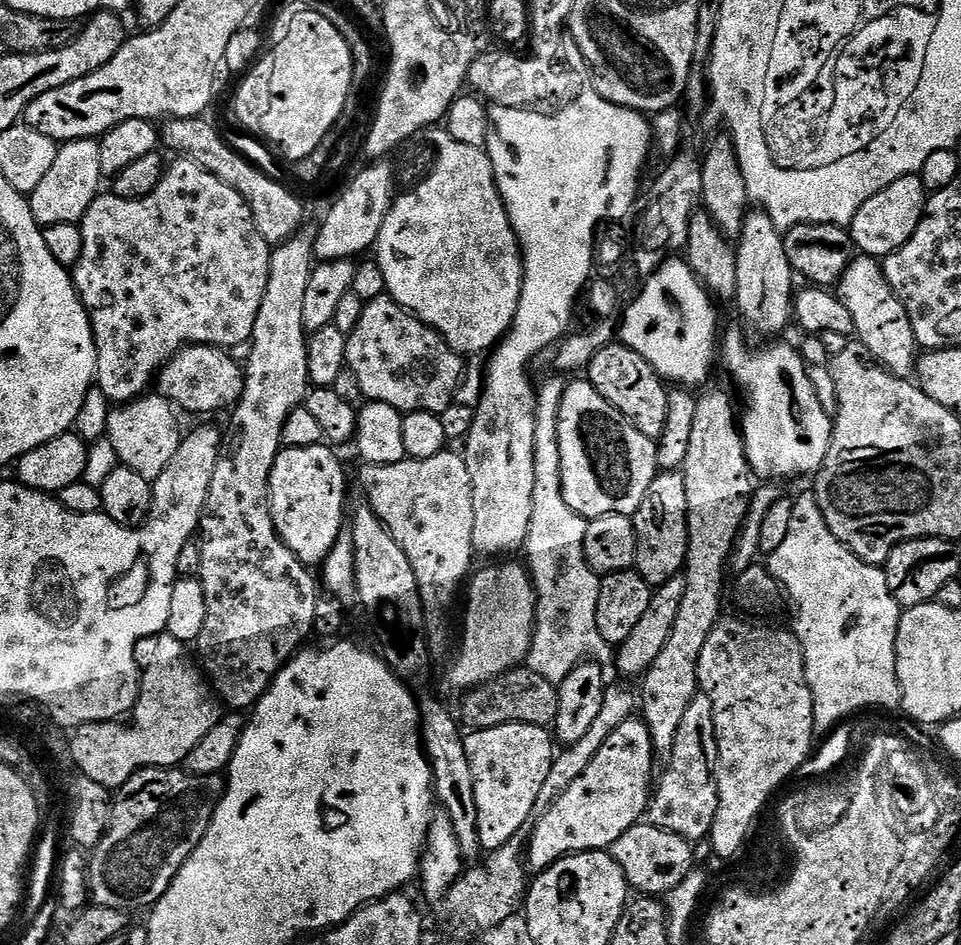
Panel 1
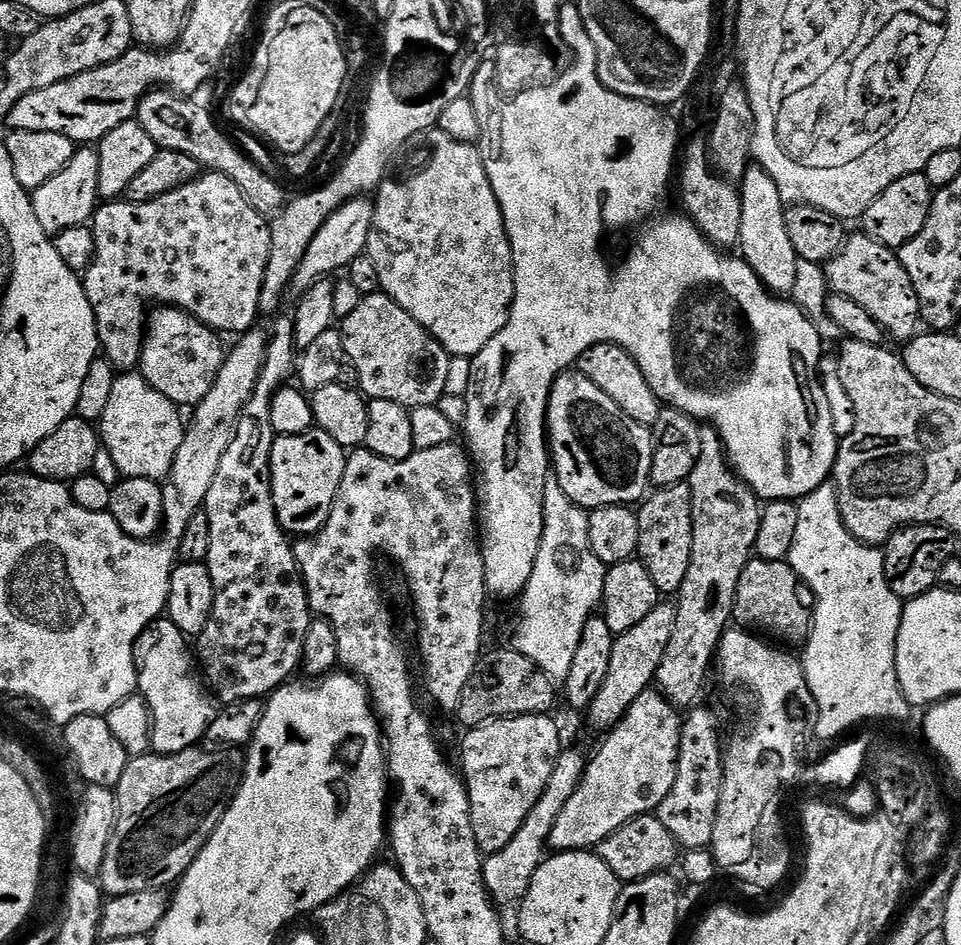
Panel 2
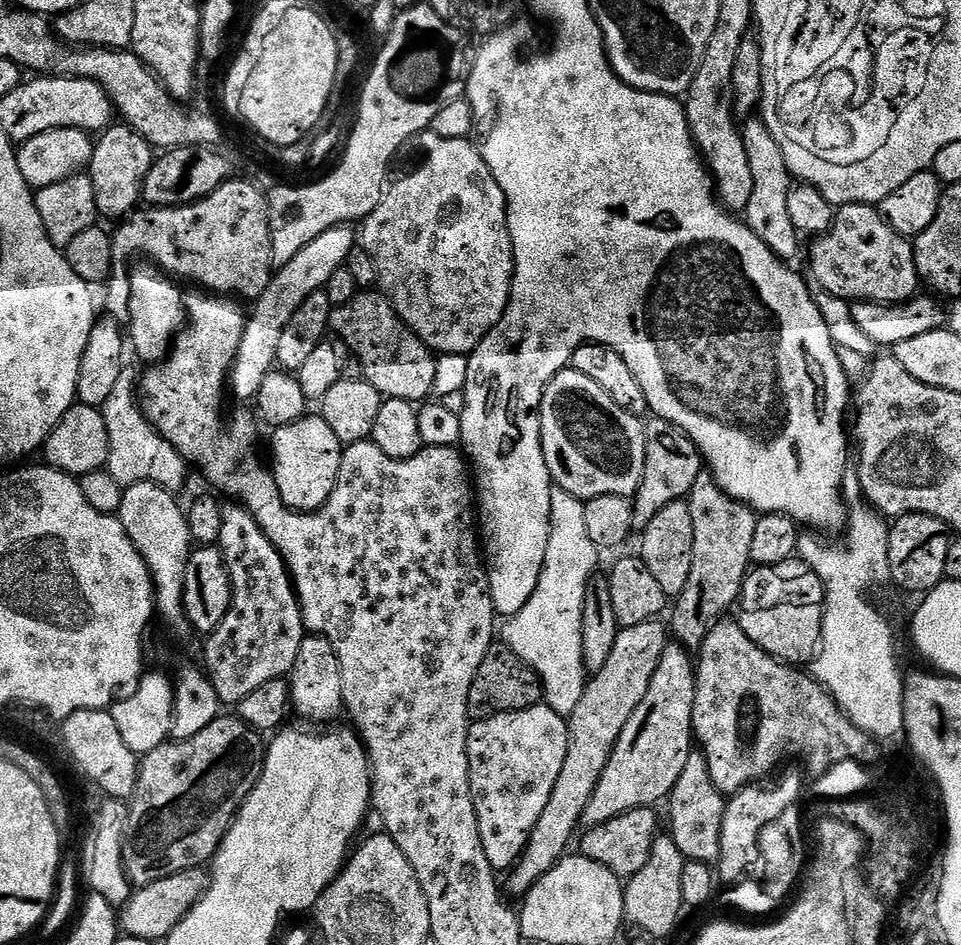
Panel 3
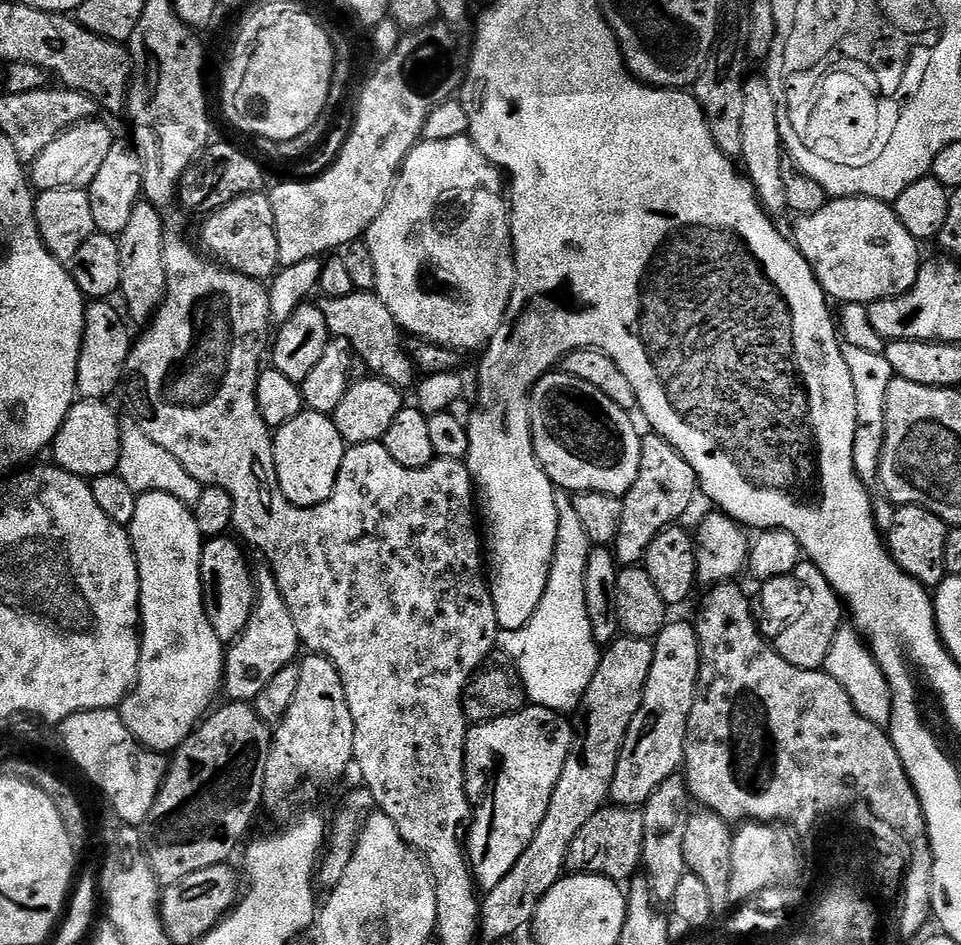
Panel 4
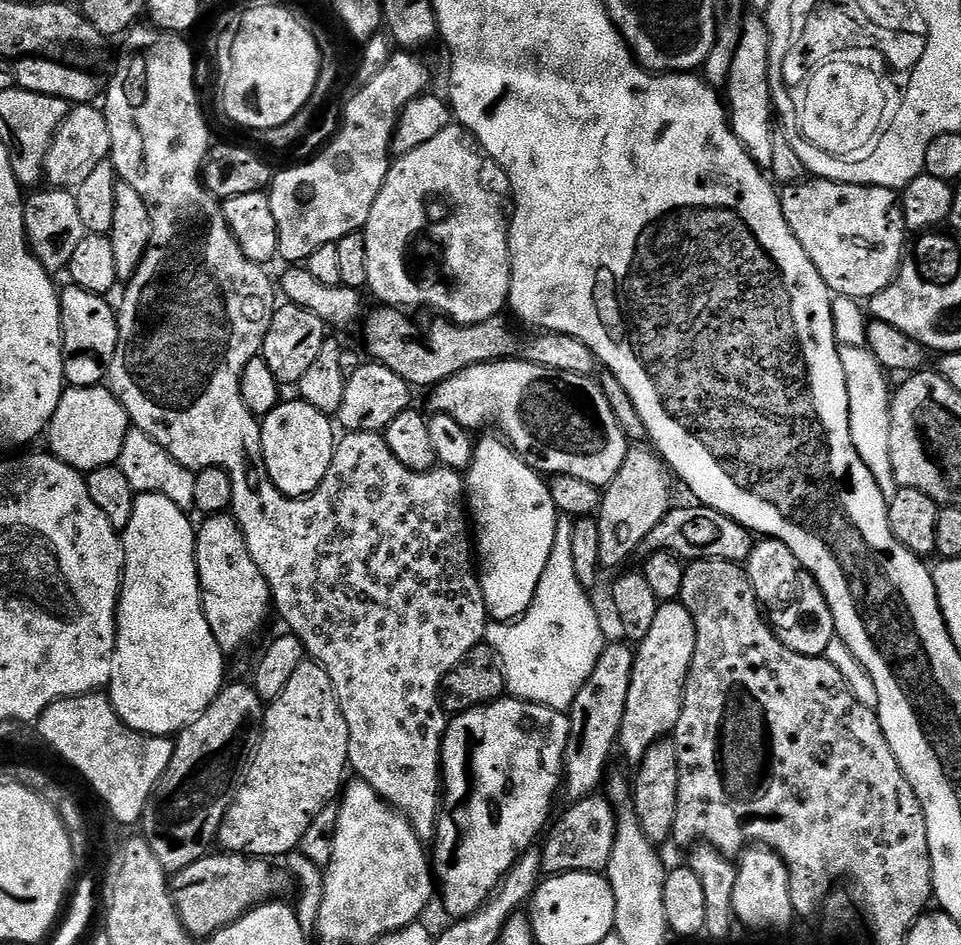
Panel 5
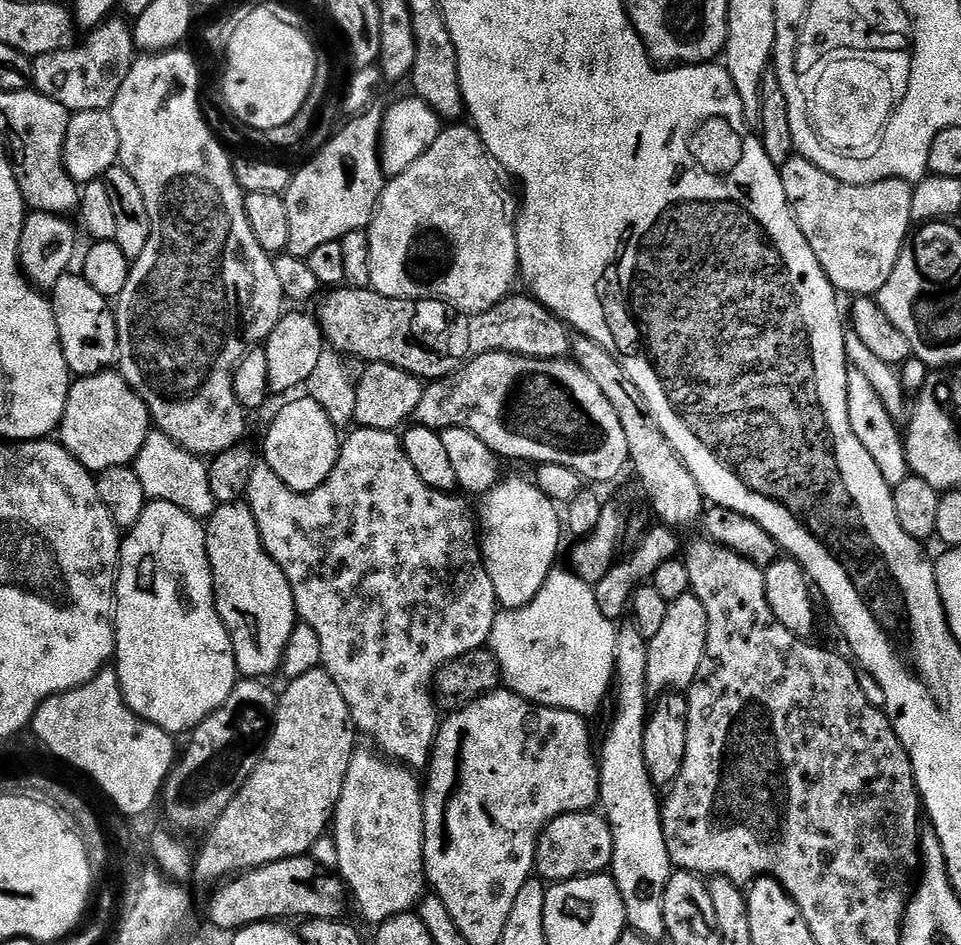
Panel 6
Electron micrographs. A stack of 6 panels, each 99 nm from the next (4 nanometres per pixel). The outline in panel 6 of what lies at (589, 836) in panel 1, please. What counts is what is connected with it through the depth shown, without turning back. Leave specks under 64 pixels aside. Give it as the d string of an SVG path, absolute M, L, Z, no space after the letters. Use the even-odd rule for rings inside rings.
M689 594L669 603L662 630L658 630L653 640L647 641L646 682L649 693L663 694L691 688L698 674L698 666L702 666L707 633L706 606L702 606L696 596Z

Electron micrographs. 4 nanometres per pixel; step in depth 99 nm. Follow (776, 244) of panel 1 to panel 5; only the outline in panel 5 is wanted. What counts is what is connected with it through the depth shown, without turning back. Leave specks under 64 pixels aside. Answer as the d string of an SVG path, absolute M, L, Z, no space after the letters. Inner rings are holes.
M752 14L745 19L742 30L742 42L738 42L738 51L734 54L734 63L730 66L730 78L726 85L726 107L728 123L732 125L738 142L754 158L761 170L770 169L774 155L774 105L770 86L770 50L772 36L768 25L759 15Z

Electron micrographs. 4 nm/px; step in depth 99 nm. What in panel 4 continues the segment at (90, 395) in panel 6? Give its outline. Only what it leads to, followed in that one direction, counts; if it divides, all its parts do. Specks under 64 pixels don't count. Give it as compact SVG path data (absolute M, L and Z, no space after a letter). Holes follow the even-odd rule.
M77 399L50 445L55 467L64 468L70 474L85 478L116 472L120 467L121 427L122 420L116 417L115 410L108 402Z

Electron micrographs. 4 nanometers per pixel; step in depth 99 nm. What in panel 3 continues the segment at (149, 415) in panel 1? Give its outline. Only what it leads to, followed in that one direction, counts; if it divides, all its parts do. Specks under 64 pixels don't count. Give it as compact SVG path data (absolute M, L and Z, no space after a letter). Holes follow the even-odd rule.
M125 365L117 385L103 406L106 434L110 438L106 471L121 486L129 484L157 484L159 488L177 490L184 484L190 471L176 447L150 423L140 408L138 399L139 371Z

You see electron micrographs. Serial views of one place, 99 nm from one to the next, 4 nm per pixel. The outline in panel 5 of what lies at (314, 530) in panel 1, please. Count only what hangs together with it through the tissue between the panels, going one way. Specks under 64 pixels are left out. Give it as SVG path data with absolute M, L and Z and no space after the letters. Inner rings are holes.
M299 398L285 399L274 410L270 410L270 414L262 417L260 437L266 470L270 474L270 482L274 482L274 486L278 486L278 490L284 496L303 498L311 496L320 488L320 483L326 478L330 470L330 462L338 447L338 432L334 424L332 429L332 424L333 421L329 417L323 416L318 410L314 410L314 406Z

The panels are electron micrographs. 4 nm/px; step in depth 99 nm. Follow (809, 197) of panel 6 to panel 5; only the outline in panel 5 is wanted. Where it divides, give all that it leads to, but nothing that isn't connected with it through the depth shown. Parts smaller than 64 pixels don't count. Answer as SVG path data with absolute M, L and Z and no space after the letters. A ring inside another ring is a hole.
M805 178L798 184L785 187L779 193L779 197L782 214L790 230L794 230L794 238L802 242L806 258L814 262L829 292L867 302L892 284L892 280L900 271L900 261L906 255L904 211L900 208L900 196L893 189L869 184L843 184L837 180Z

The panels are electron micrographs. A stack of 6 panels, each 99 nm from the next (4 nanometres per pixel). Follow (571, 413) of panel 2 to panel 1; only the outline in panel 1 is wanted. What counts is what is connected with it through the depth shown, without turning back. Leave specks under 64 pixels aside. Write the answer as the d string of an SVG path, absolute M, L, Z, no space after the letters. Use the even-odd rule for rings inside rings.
M576 378L573 384L567 383L562 396L562 406L558 410L558 450L562 454L562 494L578 515L590 521L606 514L622 514L635 517L638 506L642 506L642 498L646 498L646 490L650 490L650 482L654 482L658 471L656 463L657 441L651 440L642 430L638 430L631 420L627 420L621 412L586 378Z

